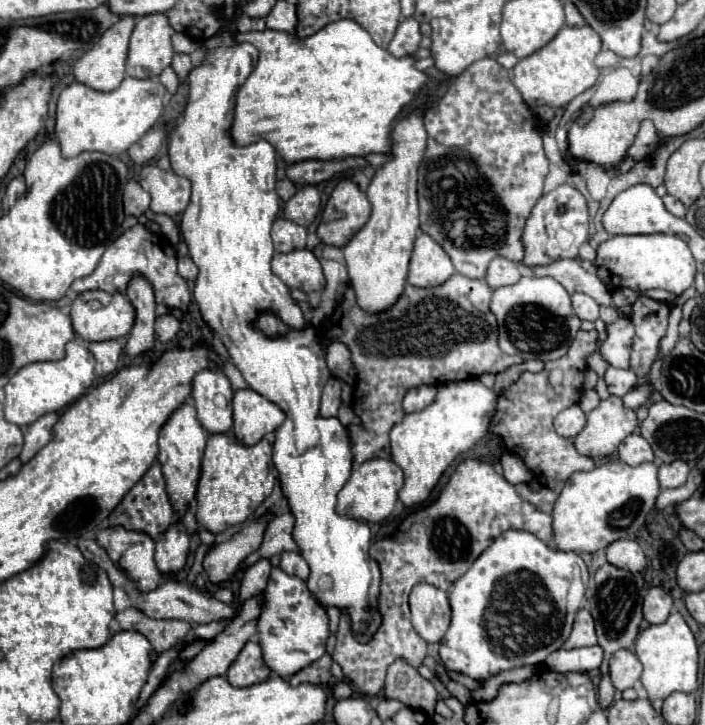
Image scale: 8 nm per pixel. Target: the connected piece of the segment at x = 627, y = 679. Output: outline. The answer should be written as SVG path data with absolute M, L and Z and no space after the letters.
M621 649L609 659L609 677L619 691L633 687L641 677L641 661L633 651Z

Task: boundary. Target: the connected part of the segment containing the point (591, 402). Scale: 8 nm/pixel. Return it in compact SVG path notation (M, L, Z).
M583 391L581 395L581 401L579 401L579 407L585 411L585 413L591 413L597 405L599 405L599 395L595 391Z

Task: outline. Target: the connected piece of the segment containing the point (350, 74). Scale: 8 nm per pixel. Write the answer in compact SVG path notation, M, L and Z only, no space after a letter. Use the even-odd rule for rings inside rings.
M353 19L329 23L307 39L299 39L293 33L265 29L261 33L239 33L237 41L249 41L255 45L259 49L259 63L237 93L231 137L235 145L249 145L265 139L287 163L299 163L305 159L333 161L345 157L365 157L369 153L389 153L393 147L393 121L429 83L427 73L415 67L413 55L393 57L387 49L373 43L371 35Z

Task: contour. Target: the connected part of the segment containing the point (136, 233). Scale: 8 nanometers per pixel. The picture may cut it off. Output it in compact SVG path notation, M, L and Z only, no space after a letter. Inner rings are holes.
M139 223L131 227L129 231L125 231L113 245L109 245L97 269L87 277L77 279L71 285L71 289L75 293L83 293L89 289L101 289L107 293L125 293L129 279L135 275L145 275L149 281L153 281L157 303L165 303L167 307L179 307L181 311L187 311L191 295L189 295L185 279L177 273L177 255L175 255L173 245L167 241L167 237L155 235Z

